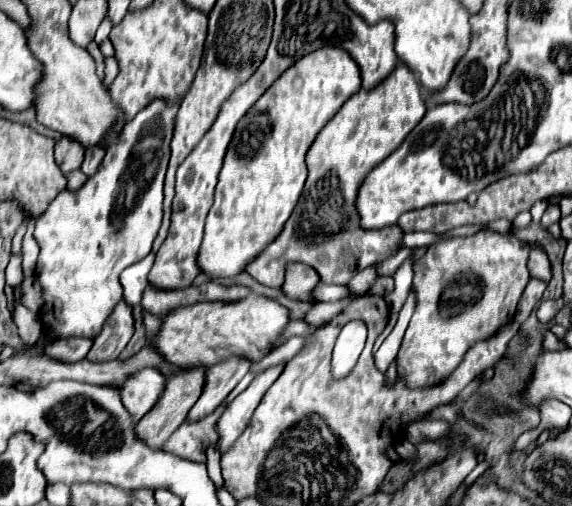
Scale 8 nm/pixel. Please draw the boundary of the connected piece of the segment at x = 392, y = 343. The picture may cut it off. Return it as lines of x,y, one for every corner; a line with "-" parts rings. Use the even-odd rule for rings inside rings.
410,291
410,295
408,295
408,299
406,299
406,303
404,303
404,307
402,307
402,311
400,311
400,315
398,315
398,321
396,321
392,333
384,339
382,347
380,347
380,349
376,351
376,355
374,355
374,363
376,363
378,371
382,371
382,373
384,373
384,371
390,367
390,363
396,359
396,353
398,353
400,345
402,345
404,331
406,331
406,327
408,327
408,321
410,321
410,317
412,317
414,309
416,309
416,299
414,299
414,297
416,297
414,291

